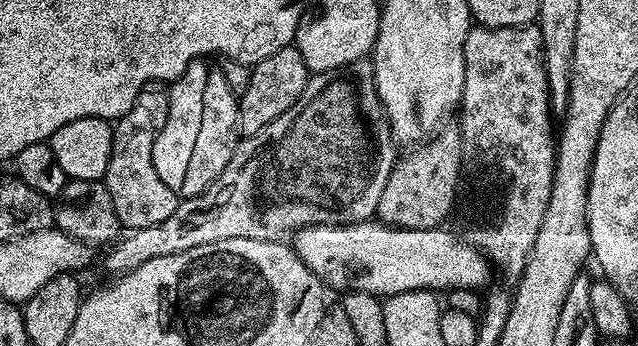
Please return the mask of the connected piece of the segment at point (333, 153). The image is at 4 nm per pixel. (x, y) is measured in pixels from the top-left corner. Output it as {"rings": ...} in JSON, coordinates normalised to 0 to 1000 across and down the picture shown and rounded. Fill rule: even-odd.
{"rings":[[[575,171],[545,188],[538,214],[505,208],[491,217],[467,295],[461,295],[448,329],[429,341],[423,364],[395,393],[382,393],[371,413],[361,468],[354,468],[354,491],[348,491],[348,503],[315,566],[284,575],[273,618],[266,618],[260,642],[248,642],[248,653],[202,668],[201,685],[196,679],[187,702],[168,720],[165,769],[199,780],[223,769],[223,757],[238,746],[285,734],[285,723],[304,723],[304,711],[348,699],[354,688],[437,697],[445,679],[462,673],[466,659],[487,647],[558,647],[563,636],[585,633],[592,572],[599,572],[599,546],[605,540],[605,514],[611,514],[614,477],[624,460],[616,408],[603,399],[597,416],[583,416],[577,370],[571,361],[571,332],[586,301],[588,260],[589,231]]]}

